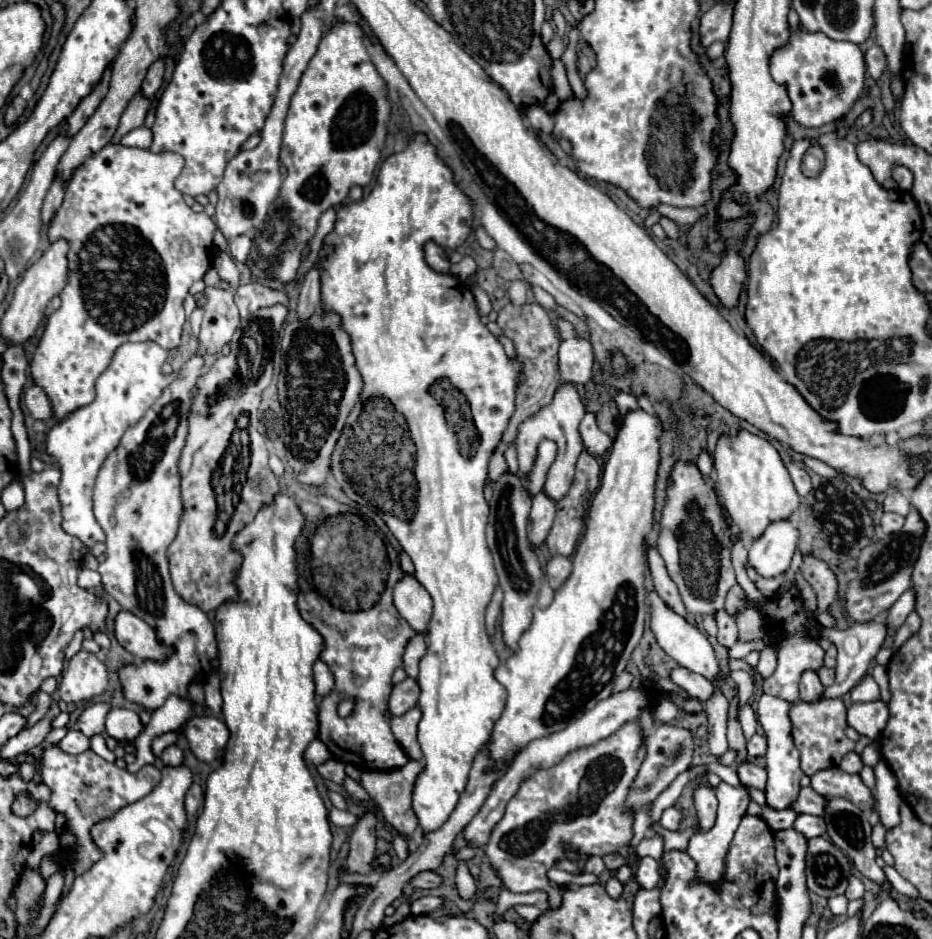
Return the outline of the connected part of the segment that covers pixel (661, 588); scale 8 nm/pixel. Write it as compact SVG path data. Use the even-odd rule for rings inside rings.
M648 549L648 567L650 567L650 573L652 573L652 579L654 579L654 587L656 587L656 593L660 595L660 599L674 611L678 613L680 617L684 617L690 625L698 627L698 623L694 621L694 617L686 611L684 603L682 603L682 597L678 593L678 587L674 585L674 581L670 579L668 571L666 571L666 565L660 557L660 553L656 549Z

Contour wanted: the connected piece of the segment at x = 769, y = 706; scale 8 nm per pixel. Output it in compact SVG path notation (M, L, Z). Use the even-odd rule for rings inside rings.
M762 695L758 699L758 721L764 729L764 735L768 739L768 751L766 751L766 771L768 771L768 783L766 783L766 799L768 805L772 805L774 809L788 809L800 791L800 777L802 777L802 769L800 769L800 753L794 745L794 737L792 737L792 721L790 721L790 709L794 707L794 703L788 703L784 699L778 697L770 697L770 695Z

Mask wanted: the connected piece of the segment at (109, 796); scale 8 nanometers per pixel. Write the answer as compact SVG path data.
M56 745L42 753L40 775L42 781L52 789L50 807L58 813L66 813L68 825L76 835L76 843L70 849L62 851L62 855L68 857L76 873L84 873L86 869L90 869L92 863L96 863L96 859L102 857L102 849L94 843L90 829L96 823L114 817L114 811L120 811L122 807L140 801L160 783L160 771L154 765L146 765L138 773L128 773L116 767L116 763L104 761L90 749L80 755L68 755Z

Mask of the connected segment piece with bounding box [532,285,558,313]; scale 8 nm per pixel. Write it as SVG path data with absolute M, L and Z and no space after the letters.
M532 285L532 291L534 291L534 295L536 295L536 301L538 301L546 311L554 311L554 313L556 313L558 305L556 305L556 301L554 301L554 297L552 297L550 293L546 293L544 289L540 289L540 287L536 287L536 285Z

